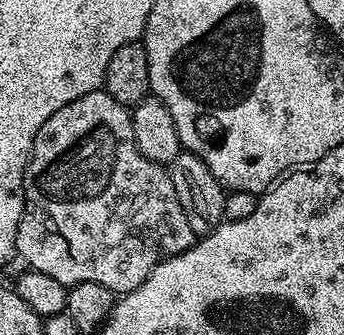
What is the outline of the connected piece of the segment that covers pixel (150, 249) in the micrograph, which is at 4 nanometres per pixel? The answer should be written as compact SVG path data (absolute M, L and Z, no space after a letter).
M106 91L89 92L76 102L68 102L68 106L60 106L44 126L40 126L40 134L36 134L34 148L30 152L30 160L26 164L26 205L20 218L20 226L16 234L17 255L22 256L23 265L29 266L40 274L48 274L56 278L56 282L67 286L80 282L100 282L100 286L108 286L116 294L125 294L136 290L152 274L152 270L168 258L188 250L196 243L196 235L192 226L188 226L188 218L180 206L180 198L176 198L176 186L172 186L169 171L163 165L152 162L140 154L132 134L131 109L125 104L116 102L116 98L109 96Z

